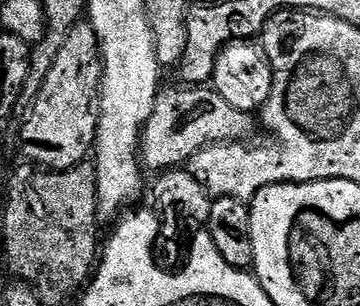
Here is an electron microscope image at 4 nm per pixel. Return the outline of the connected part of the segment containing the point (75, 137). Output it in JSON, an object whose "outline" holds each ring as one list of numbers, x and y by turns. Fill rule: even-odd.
{"outline":[[90,24,74,25,65,39,65,47,55,56,53,67,30,106,31,114,23,121,23,141,27,146,23,153,32,161,32,166,42,167,47,171,68,169,82,165,88,160,95,148,95,136,99,126,100,93,103,91,103,58,99,55,99,40,91,30]]}

